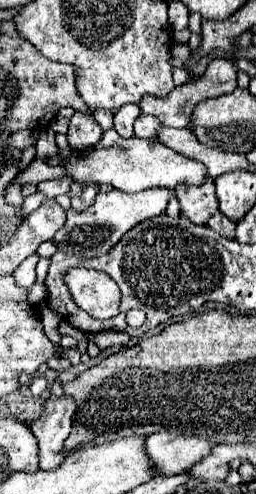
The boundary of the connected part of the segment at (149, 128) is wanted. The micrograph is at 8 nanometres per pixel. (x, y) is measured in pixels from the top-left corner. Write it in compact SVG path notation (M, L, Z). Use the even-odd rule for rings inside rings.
M142 113L134 123L134 135L142 137L142 139L156 141L156 129L158 127L160 127L160 121L156 121L156 117L148 117Z

